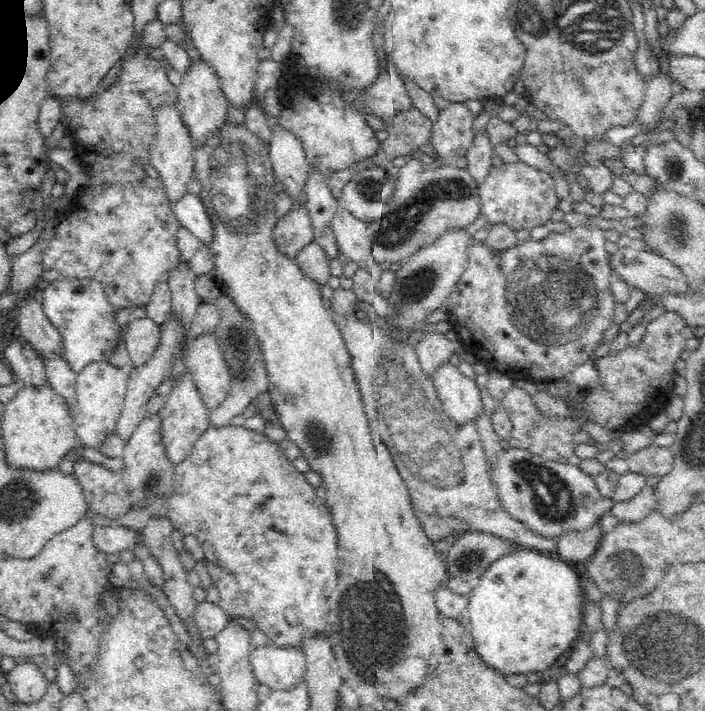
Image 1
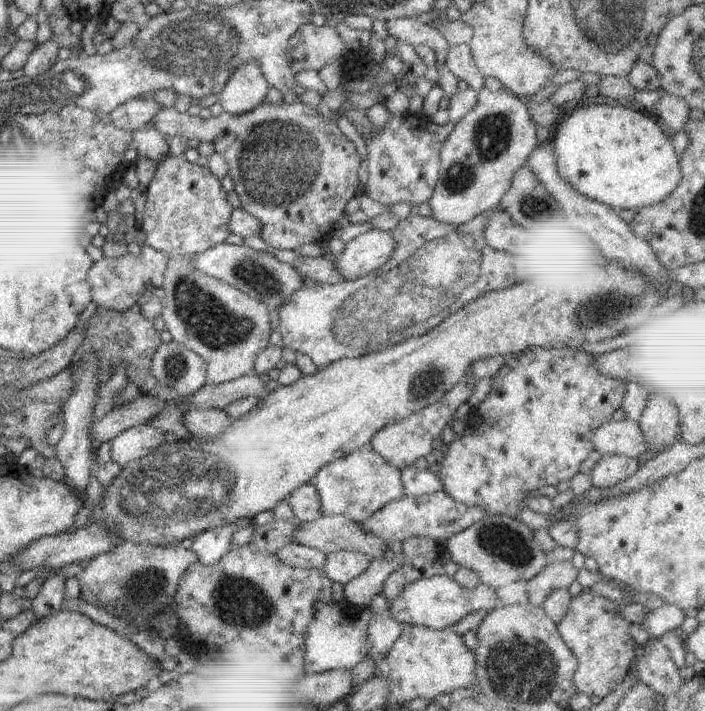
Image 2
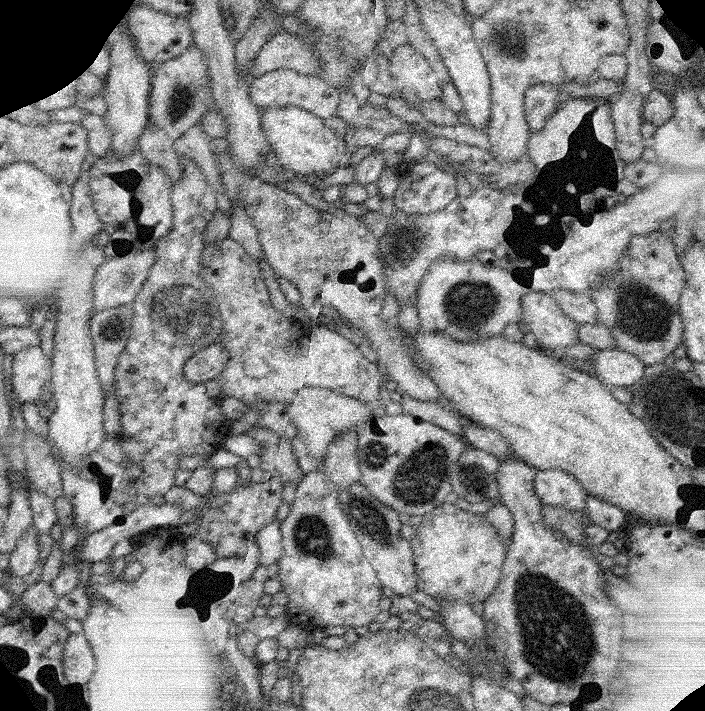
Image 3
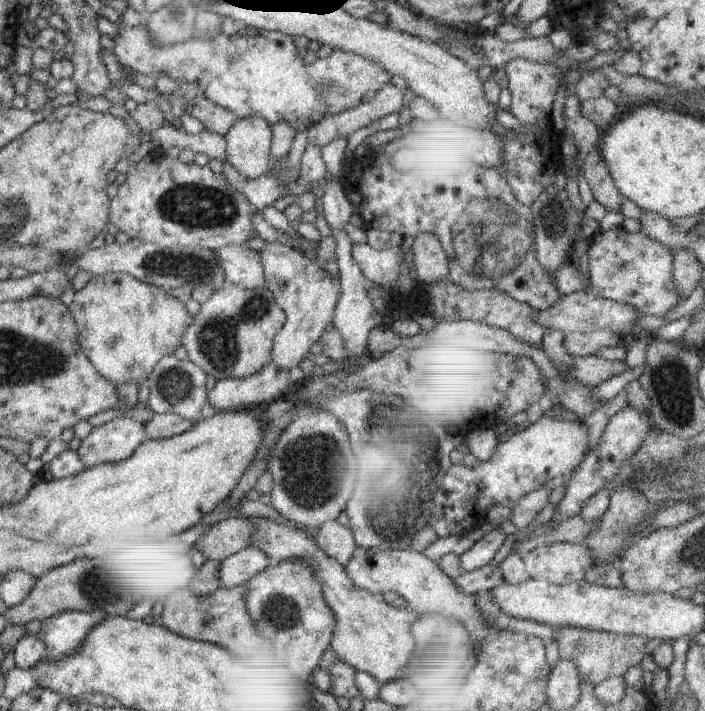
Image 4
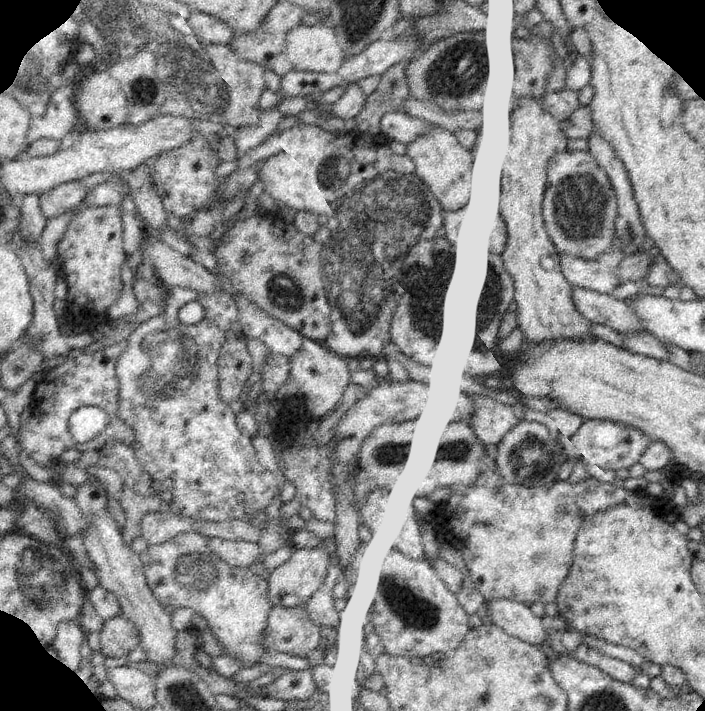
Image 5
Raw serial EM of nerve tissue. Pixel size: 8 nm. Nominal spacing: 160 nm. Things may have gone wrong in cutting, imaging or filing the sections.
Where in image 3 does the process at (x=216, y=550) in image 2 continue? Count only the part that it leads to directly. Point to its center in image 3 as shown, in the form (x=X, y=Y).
(x=614, y=366)

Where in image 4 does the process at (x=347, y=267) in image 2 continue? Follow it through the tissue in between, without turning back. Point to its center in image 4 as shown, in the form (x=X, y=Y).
(x=308, y=296)

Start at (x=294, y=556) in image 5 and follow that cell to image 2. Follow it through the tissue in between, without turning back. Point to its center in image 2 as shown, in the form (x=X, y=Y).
(x=246, y=89)

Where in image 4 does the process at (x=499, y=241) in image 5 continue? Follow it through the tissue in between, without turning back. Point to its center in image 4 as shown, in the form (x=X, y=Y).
(x=338, y=542)

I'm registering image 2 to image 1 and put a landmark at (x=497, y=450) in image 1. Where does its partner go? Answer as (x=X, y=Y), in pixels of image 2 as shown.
(x=438, y=201)

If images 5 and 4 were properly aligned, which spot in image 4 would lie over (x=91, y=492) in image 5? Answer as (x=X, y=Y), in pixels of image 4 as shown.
(x=457, y=92)

